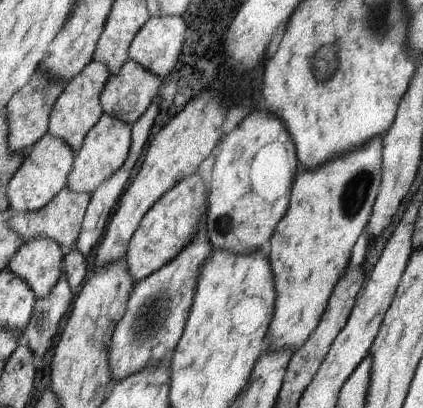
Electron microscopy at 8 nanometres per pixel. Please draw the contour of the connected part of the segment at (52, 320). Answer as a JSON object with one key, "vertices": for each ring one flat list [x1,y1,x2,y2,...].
{"vertices":[[62,271,51,293,47,297,36,299,31,319,23,330,24,340,35,355,46,354,52,346,58,324,70,310,72,300,74,300,74,290,70,288,66,273]]}

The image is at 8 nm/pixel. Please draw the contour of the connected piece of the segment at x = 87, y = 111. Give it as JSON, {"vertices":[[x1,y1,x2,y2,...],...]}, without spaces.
{"vertices":[[97,60,90,61,84,70,80,71,80,74,65,83,64,92,60,94,52,107,48,133,61,138,73,150,74,154,80,150,84,137,104,113,99,98,110,75,111,72,105,64]]}

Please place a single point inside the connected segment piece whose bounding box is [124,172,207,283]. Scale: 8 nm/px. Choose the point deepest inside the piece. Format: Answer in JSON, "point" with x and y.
{"point":[168,226]}

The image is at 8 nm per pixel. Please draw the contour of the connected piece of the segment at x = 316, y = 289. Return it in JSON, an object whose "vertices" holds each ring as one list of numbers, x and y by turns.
{"vertices":[[375,136,368,143,314,170,302,170,302,174,296,178,286,216,280,219,270,238,272,248,268,252,267,259,272,269,276,298,273,317,264,338,265,351,279,353,291,349,293,354,318,326,333,288,347,270,352,247,364,232,371,217,373,204,381,185,382,151,382,136]]}

